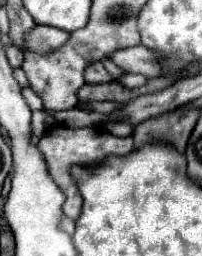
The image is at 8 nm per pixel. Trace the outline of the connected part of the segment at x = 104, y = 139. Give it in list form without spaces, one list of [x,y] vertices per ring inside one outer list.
[[[54,128],[50,132],[46,132],[40,142],[38,142],[38,150],[42,152],[44,160],[46,160],[46,168],[48,168],[48,174],[52,176],[52,180],[60,186],[60,190],[64,192],[66,196],[66,202],[64,202],[64,214],[72,220],[78,218],[80,214],[80,208],[82,208],[82,198],[76,190],[76,184],[70,176],[70,166],[74,164],[80,164],[80,166],[90,166],[102,158],[106,158],[108,154],[128,154],[132,150],[132,136],[126,136],[126,138],[118,138],[106,130],[98,132],[94,128]]]

